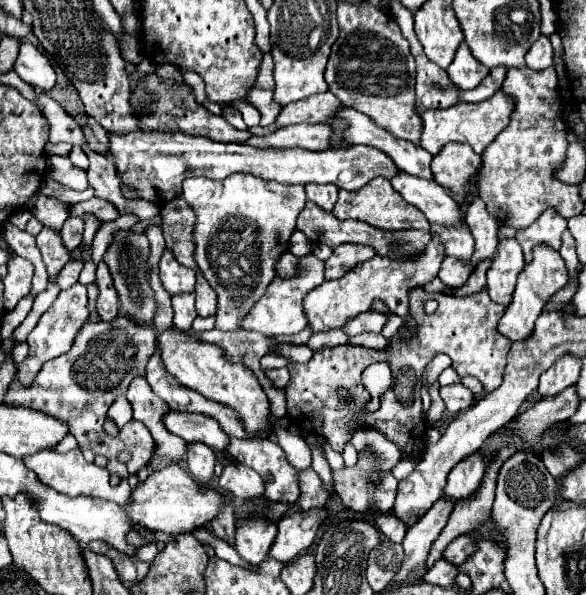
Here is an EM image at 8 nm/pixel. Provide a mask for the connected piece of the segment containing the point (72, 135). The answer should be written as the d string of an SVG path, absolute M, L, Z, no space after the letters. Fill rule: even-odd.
M41 93L37 95L37 101L43 107L53 107L47 111L47 121L51 125L51 143L68 142L70 144L82 146L86 139L82 129L71 115L67 115L57 101L53 101L49 95Z

